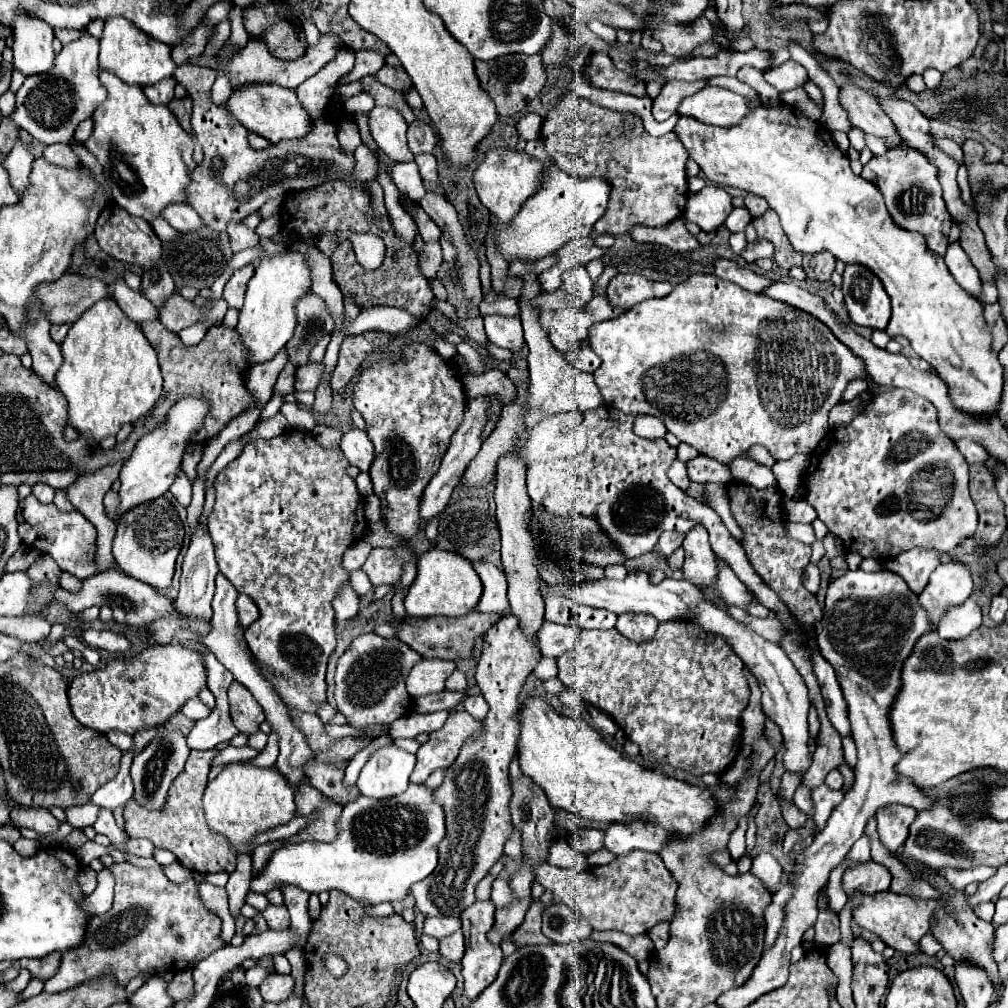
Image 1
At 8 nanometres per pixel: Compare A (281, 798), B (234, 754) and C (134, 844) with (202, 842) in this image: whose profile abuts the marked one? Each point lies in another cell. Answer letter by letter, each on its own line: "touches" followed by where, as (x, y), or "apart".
A: touches (212, 829)
B: touches (212, 758)
C: touches (145, 838)

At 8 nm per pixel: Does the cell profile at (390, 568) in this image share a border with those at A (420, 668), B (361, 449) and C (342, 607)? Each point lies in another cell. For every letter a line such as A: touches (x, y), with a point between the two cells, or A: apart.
A: apart
B: apart
C: apart

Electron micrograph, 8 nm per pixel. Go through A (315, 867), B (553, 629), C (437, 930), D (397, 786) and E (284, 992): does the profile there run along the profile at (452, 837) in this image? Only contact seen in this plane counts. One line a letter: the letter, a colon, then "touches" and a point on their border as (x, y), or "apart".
A: touches (438, 844)
B: touches (538, 645)
C: touches (443, 914)
D: apart
E: apart

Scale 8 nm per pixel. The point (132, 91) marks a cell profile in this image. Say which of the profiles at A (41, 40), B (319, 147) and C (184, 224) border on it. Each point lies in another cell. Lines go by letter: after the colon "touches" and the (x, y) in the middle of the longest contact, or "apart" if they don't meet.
A: apart
B: touches (188, 184)
C: touches (170, 204)

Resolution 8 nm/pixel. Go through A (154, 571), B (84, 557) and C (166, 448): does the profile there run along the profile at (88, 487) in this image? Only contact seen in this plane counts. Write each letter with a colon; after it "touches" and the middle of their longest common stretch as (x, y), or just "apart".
A: touches (111, 546)
B: touches (96, 536)
C: touches (121, 469)

